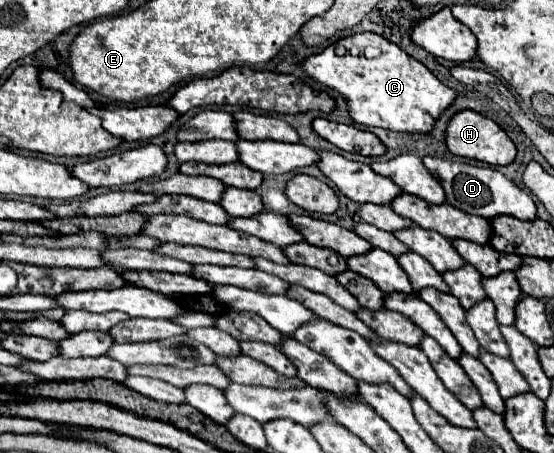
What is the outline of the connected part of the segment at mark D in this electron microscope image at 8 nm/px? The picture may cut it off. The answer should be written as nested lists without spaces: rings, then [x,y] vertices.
[[[431,156],[423,158],[423,164],[441,182],[441,186],[447,194],[447,202],[467,214],[477,214],[483,218],[495,218],[495,216],[507,214],[517,220],[535,220],[537,218],[537,206],[535,206],[533,198],[525,190],[521,190],[515,182],[507,180],[499,170],[431,158]]]

